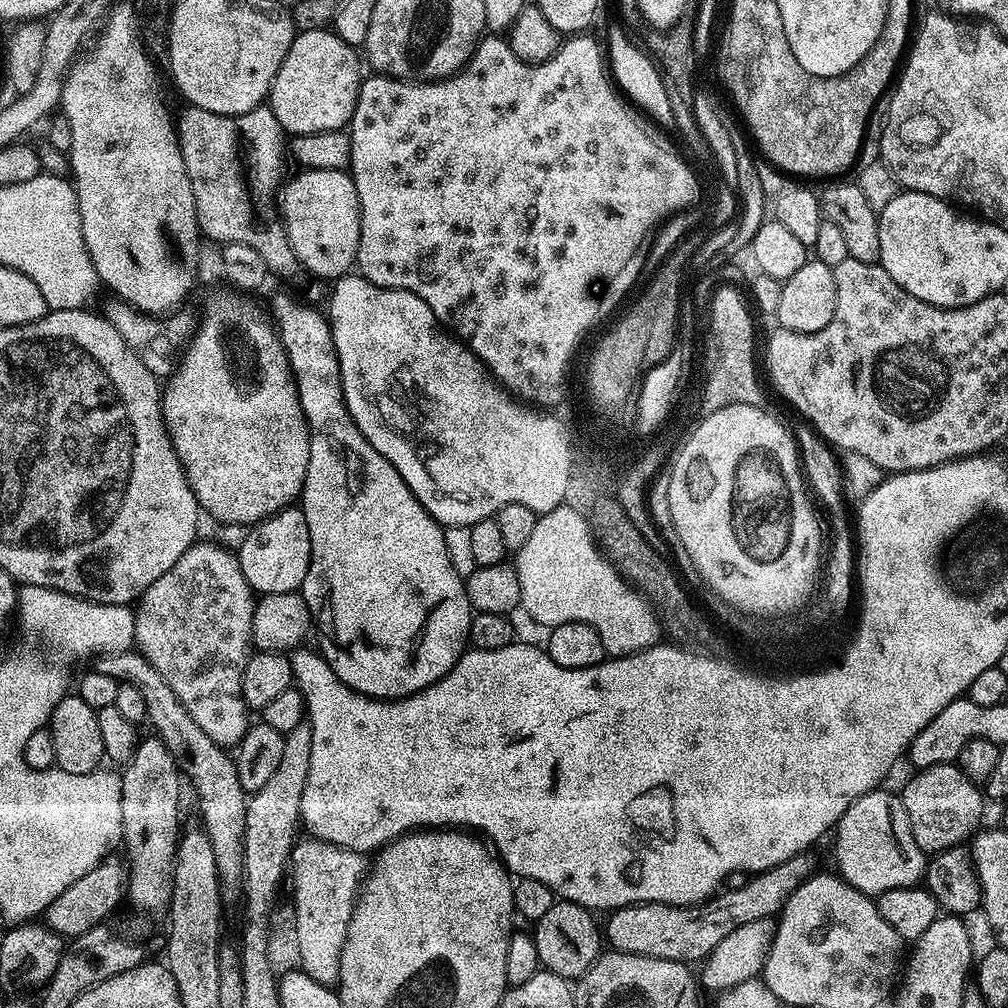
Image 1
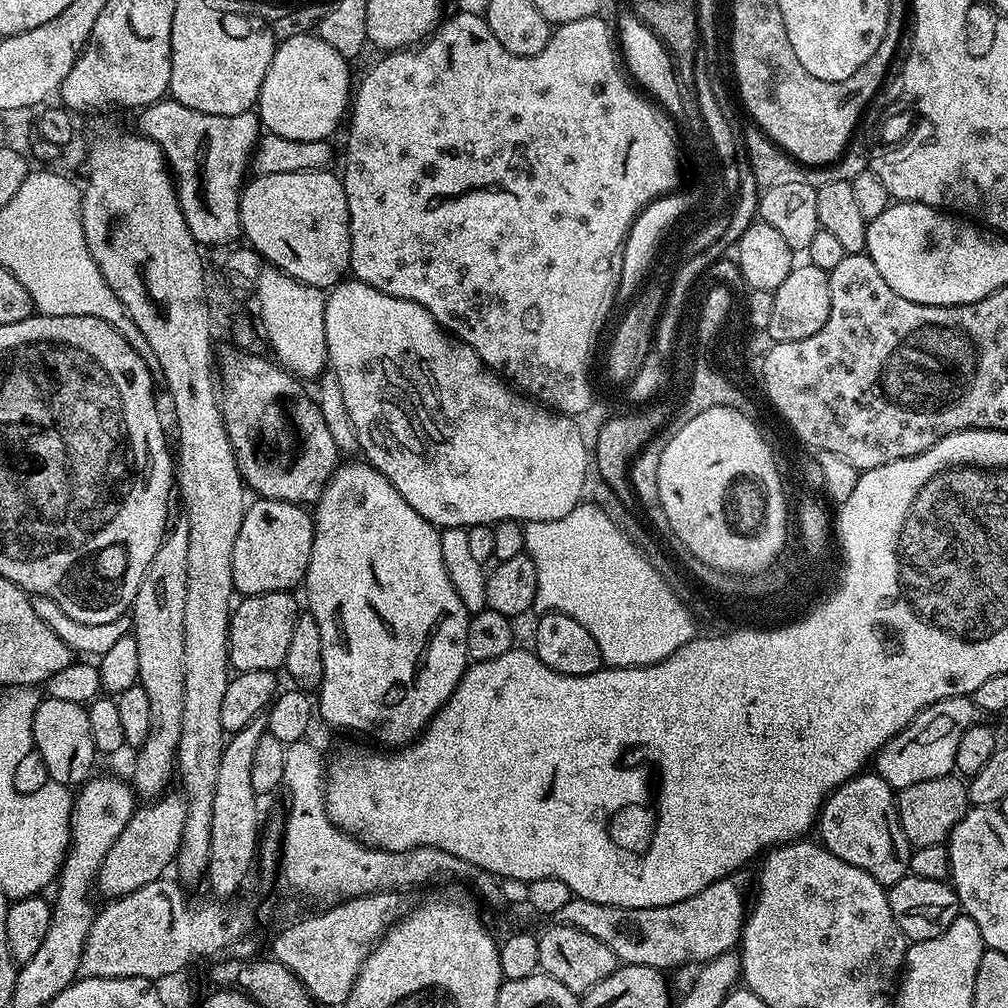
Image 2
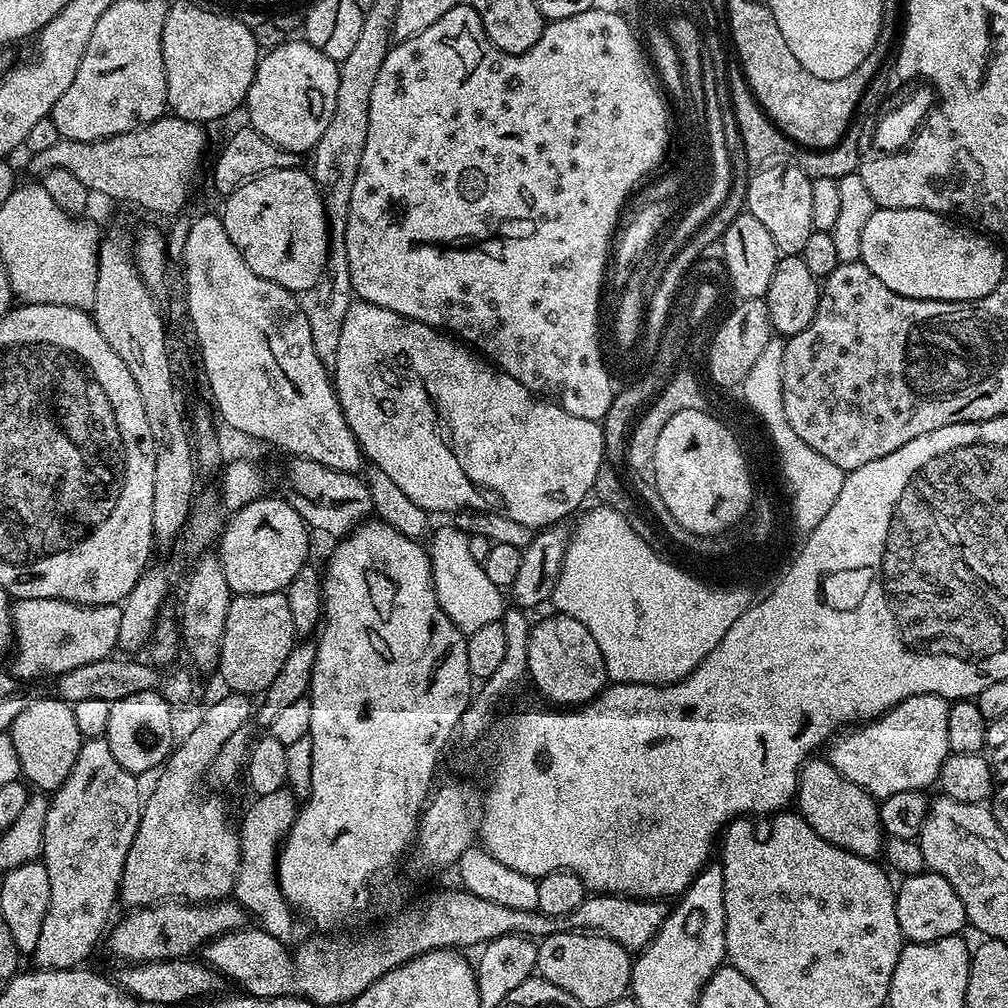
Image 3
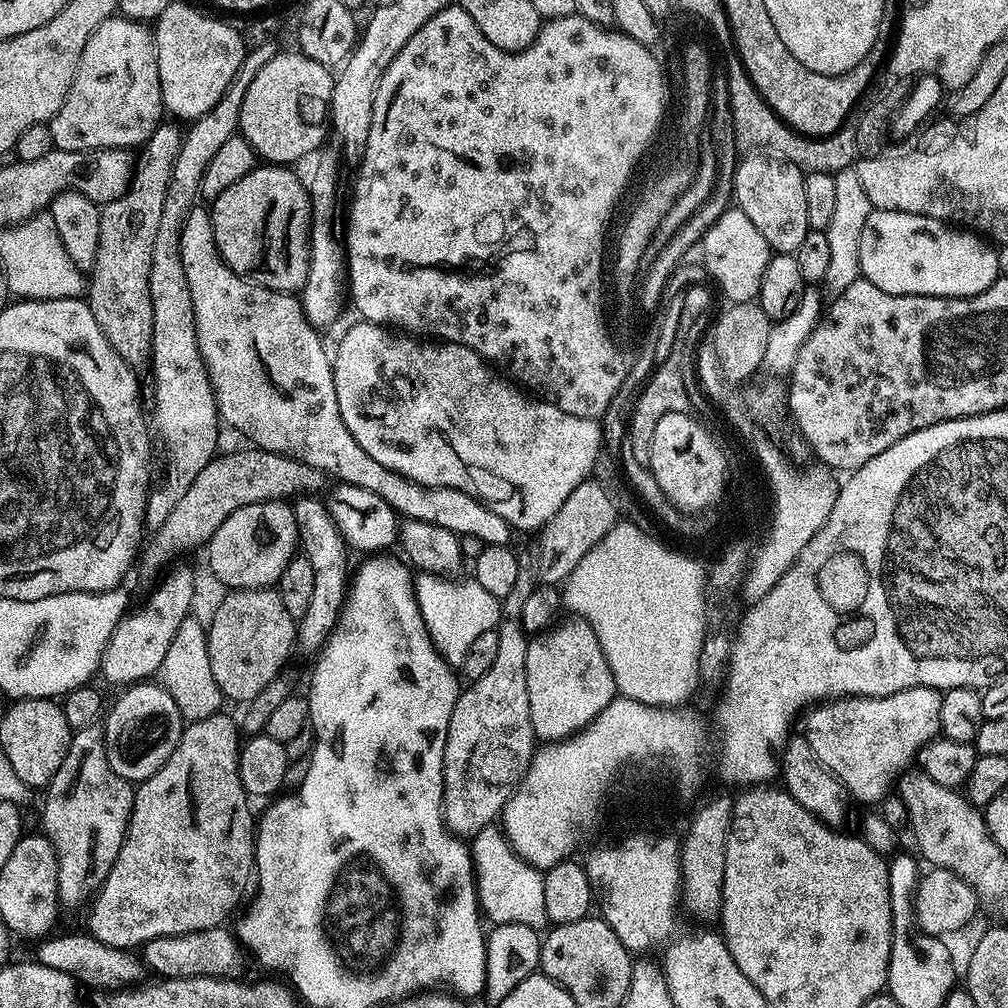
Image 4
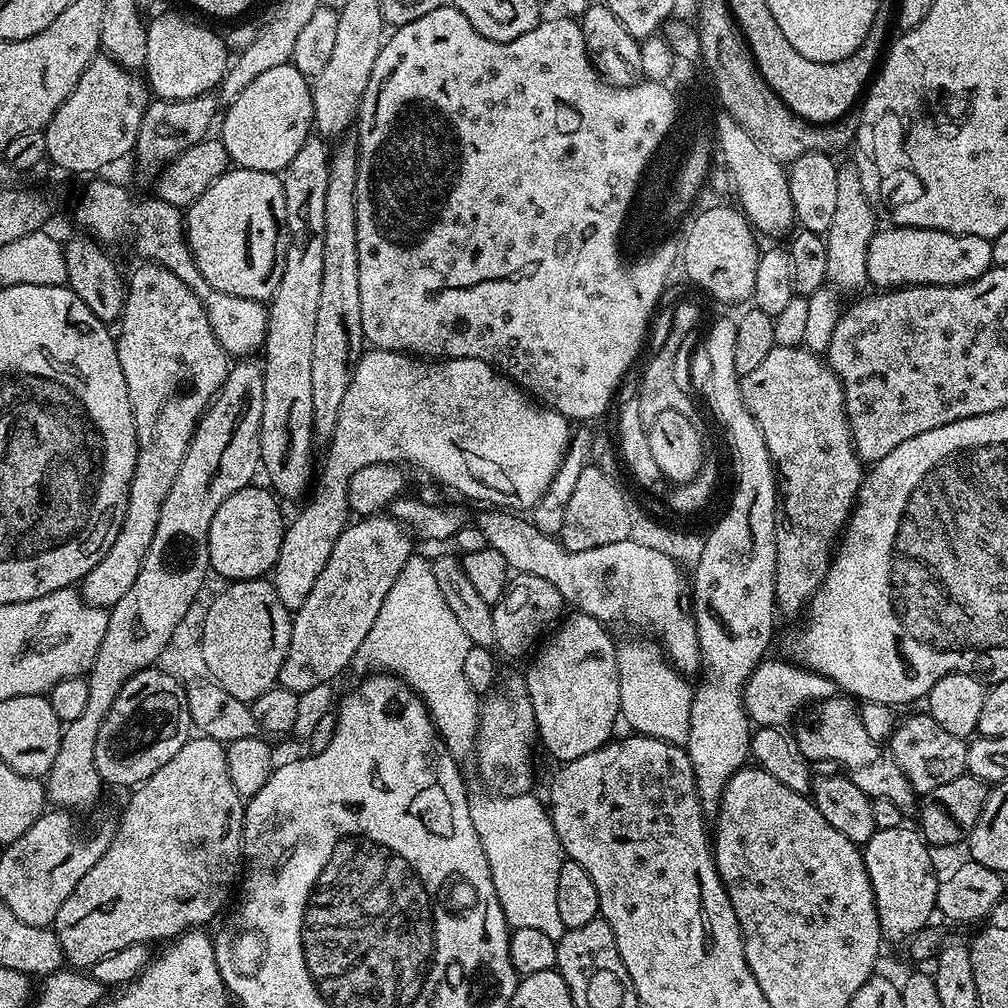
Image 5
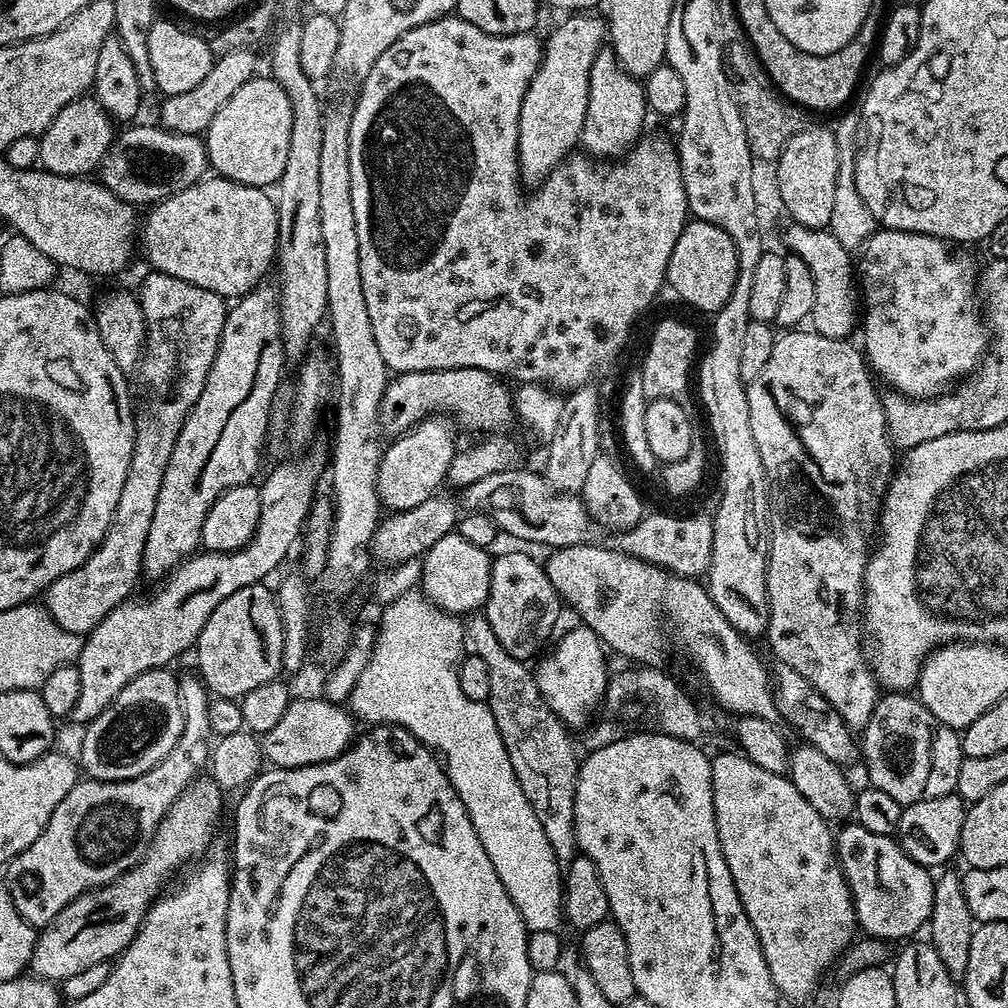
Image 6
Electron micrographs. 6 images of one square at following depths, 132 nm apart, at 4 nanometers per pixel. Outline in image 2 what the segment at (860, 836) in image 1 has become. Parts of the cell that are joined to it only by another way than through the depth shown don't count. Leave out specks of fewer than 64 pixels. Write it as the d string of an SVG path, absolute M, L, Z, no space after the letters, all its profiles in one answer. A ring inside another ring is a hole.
M861 774L847 780L826 797L818 817L819 843L842 862L866 870L879 884L897 884L909 875L908 867L914 848L908 843L900 825L896 809L897 793L886 781L875 774Z

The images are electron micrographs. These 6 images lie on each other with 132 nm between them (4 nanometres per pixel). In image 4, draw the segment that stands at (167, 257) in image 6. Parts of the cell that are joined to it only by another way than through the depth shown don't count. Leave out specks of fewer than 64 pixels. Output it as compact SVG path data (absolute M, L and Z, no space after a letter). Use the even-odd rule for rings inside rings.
M257 166L250 174L246 174L246 178L238 178L238 182L234 182L234 186L230 186L230 190L222 190L222 194L218 194L218 198L211 201L210 211L212 214L212 229L214 230L216 249L220 251L220 256L223 258L224 264L229 270L234 274L238 274L243 280L251 280L252 283L261 284L264 288L269 288L275 292L290 292L296 294L303 289L304 283L306 282L306 274L308 273L310 203L305 181L300 181L292 171L293 169L288 166Z

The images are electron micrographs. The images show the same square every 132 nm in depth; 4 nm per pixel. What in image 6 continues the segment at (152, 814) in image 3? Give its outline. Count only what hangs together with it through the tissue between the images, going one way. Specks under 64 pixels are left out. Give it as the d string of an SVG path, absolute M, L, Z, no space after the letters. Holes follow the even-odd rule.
M198 778L190 785L162 818L152 847L142 863L106 887L93 888L91 892L74 898L70 906L58 910L55 918L39 929L32 951L31 975L42 980L62 982L90 966L115 961L138 934L140 923L152 903L165 891L164 883L183 864L191 865L205 855L203 852L216 836L216 823L220 820L224 800L225 793L211 778Z

